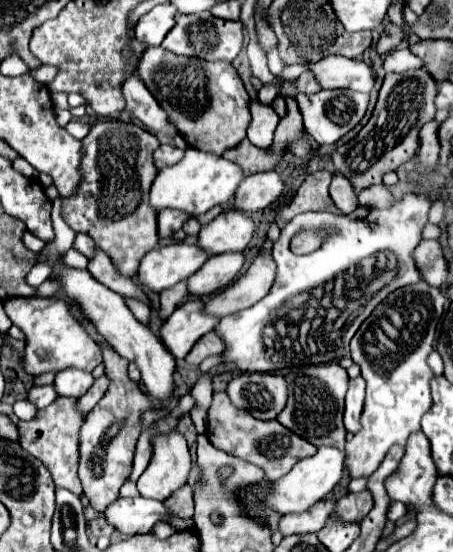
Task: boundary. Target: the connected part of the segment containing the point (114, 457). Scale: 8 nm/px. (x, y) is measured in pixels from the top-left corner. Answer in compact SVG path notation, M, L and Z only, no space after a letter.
M100 343L104 355L104 369L110 379L106 395L98 405L86 415L80 427L80 469L78 477L84 487L84 495L96 511L106 509L108 503L120 497L120 487L126 483L128 473L132 473L132 459L136 449L136 439L142 431L142 413L152 409L148 395L140 389L136 381L128 377L128 361L120 357L110 345Z

